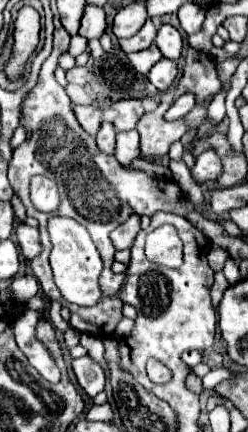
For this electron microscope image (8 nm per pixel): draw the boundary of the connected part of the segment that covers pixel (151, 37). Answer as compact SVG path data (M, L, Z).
M147 19L145 25L143 25L133 37L129 37L129 39L119 39L119 45L121 45L121 49L123 49L125 53L143 51L143 49L147 49L147 47L155 41L155 35L157 35L157 25L155 25L151 19Z

